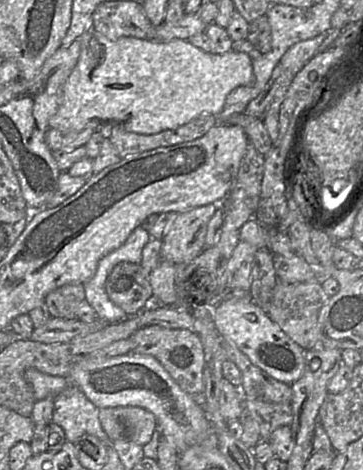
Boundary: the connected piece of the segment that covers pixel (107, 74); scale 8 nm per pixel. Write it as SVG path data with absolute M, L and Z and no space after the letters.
M93 29L75 40L80 43L80 55L63 86L59 108L49 120L49 128L62 132L79 132L92 127L106 133L106 128L113 124L142 135L175 130L202 114L219 115L232 90L252 85L254 81L253 61L246 53L232 50L221 55L208 53L181 39L162 41L121 37L110 40Z

